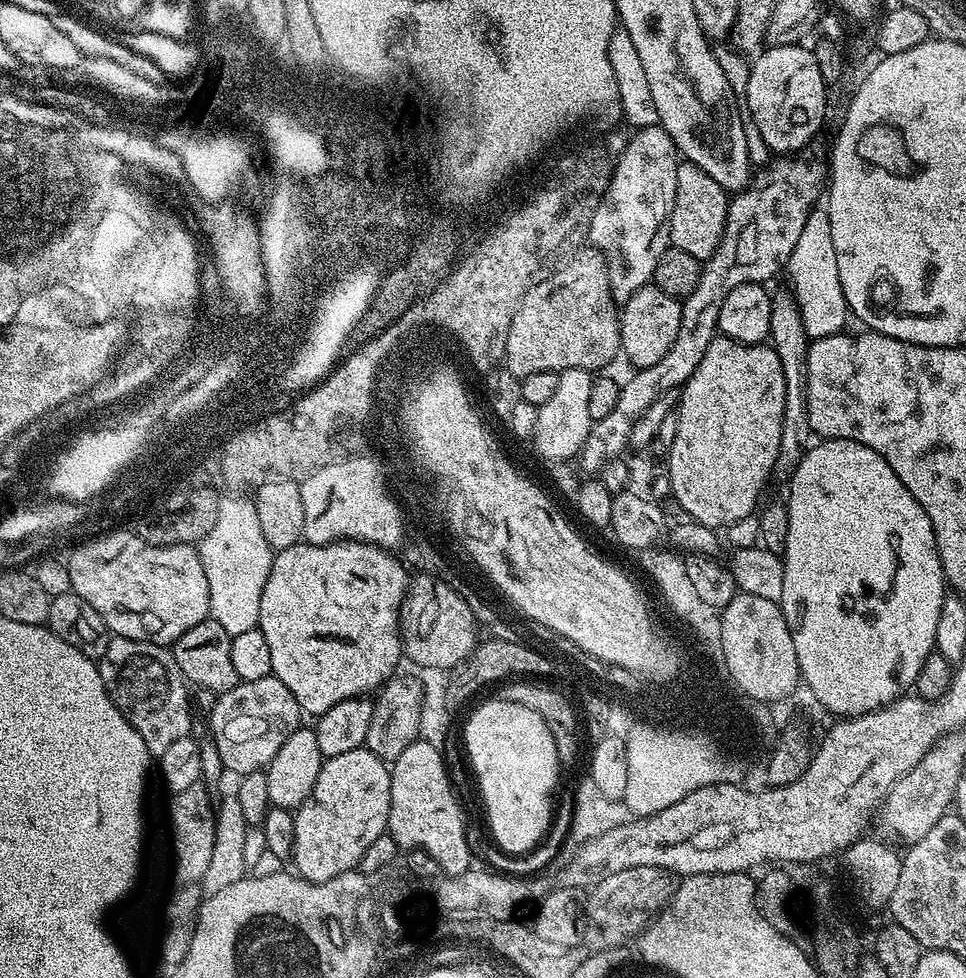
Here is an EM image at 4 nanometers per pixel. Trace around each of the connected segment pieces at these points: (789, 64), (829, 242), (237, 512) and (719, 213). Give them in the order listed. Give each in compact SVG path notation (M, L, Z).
M777 44L765 47L751 64L752 69L746 73L746 112L751 127L756 127L761 142L772 154L799 153L800 146L817 130L824 112L826 85L814 54L800 44Z
M815 208L802 228L801 237L788 263L788 271L795 286L795 303L801 313L805 332L811 339L837 335L848 319L848 307L838 278L838 258L834 251L834 238L827 209Z
M244 494L225 495L220 502L214 530L210 530L198 544L210 590L208 610L211 619L218 621L231 637L259 625L262 590L272 569L274 555L274 549L263 536L255 499L248 497L247 500L246 497Z
M680 163L672 215L669 216L666 225L671 247L686 250L686 254L694 254L694 258L698 258L701 262L711 260L721 237L725 234L724 223L729 223L730 220L728 196L726 189L718 182L714 182L714 178L706 174L706 170L702 170L697 164Z

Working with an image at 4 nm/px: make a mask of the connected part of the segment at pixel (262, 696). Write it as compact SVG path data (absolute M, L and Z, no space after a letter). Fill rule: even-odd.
M274 675L257 680L242 680L229 692L219 693L215 700L216 705L212 708L212 740L216 743L216 752L225 769L236 771L243 777L267 769L274 754L282 750L282 742L286 742L290 734L302 727L302 713L294 694L290 694L290 690L286 690L284 683Z

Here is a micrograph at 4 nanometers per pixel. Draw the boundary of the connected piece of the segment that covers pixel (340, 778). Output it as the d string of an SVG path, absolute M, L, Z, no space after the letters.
M367 747L350 750L350 754L327 757L314 782L314 790L294 812L295 871L312 882L326 882L338 874L353 871L370 842L385 835L390 814L391 781L389 765Z

